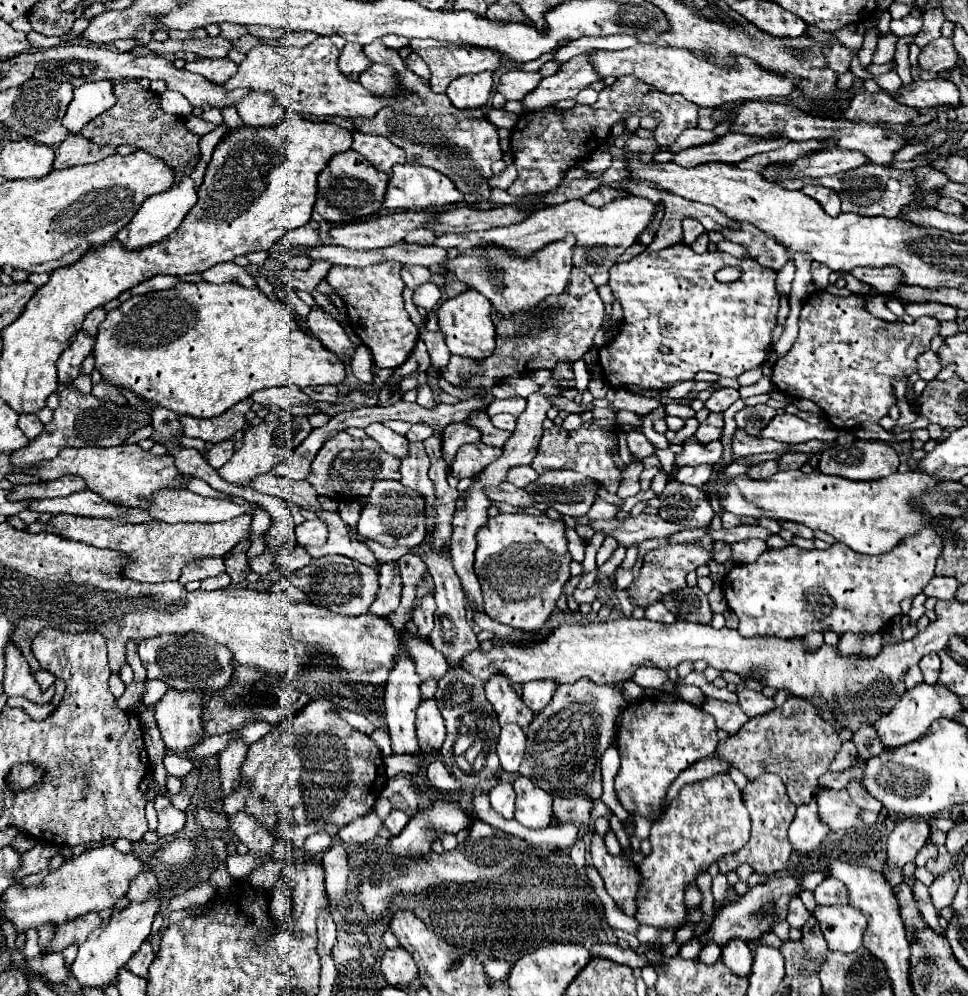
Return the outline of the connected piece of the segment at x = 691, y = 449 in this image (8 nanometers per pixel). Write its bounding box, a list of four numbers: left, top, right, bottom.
[675,436,723,470]

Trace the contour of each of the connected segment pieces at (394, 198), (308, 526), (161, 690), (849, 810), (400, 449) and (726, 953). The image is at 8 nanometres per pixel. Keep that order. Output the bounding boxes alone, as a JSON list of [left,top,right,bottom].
[[383,164,463,210],[297,518,327,546],[143,680,167,706],[815,790,865,830],[365,424,409,458],[721,938,753,976]]

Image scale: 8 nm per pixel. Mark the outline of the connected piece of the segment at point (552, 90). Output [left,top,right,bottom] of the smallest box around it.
[523,54,603,110]

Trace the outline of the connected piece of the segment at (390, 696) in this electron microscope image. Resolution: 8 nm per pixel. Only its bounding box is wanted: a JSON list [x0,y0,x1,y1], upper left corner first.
[385,660,421,756]

